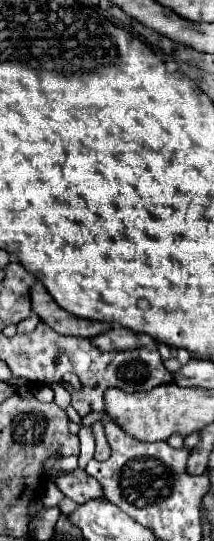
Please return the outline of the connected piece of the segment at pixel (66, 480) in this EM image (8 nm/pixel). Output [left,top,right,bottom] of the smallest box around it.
[54,468,102,504]

